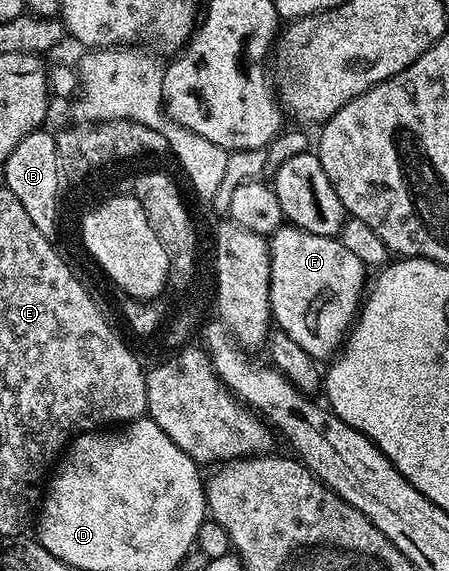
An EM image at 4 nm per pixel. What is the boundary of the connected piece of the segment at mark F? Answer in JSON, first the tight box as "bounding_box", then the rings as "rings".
{"bounding_box":[269,226,368,362],"rings":[[[283,226],[269,237],[270,246],[270,314],[282,329],[315,361],[326,362],[341,349],[360,309],[368,288],[368,269],[333,236],[305,232],[302,228]]]}

